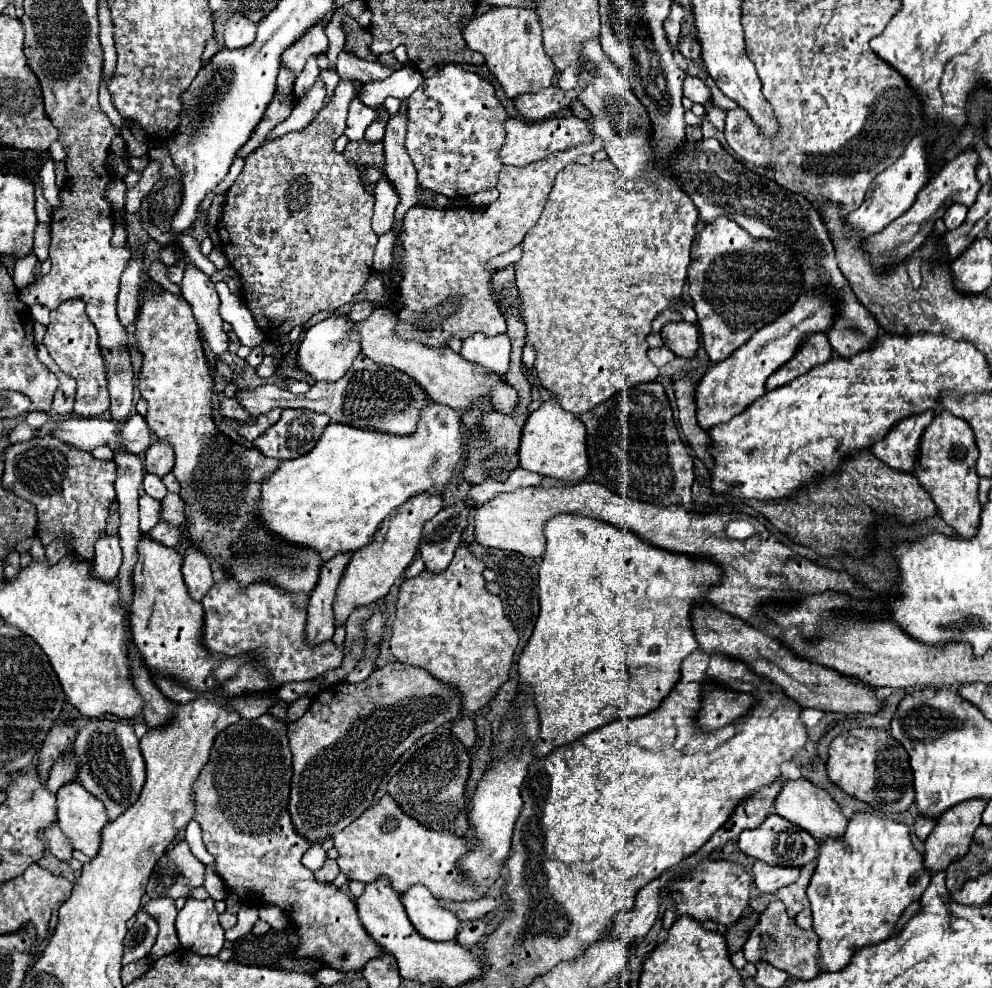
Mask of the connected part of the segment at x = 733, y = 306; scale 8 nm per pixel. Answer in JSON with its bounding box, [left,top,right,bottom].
[689,218,803,364]

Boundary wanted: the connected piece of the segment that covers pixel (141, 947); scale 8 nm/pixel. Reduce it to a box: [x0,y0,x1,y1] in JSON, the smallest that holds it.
[121,910,159,966]

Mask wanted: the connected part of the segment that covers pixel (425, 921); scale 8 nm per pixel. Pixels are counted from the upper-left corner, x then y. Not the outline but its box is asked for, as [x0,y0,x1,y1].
[401,886,461,942]

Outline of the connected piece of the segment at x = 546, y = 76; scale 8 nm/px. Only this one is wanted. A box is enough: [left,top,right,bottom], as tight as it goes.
[463,8,555,98]

